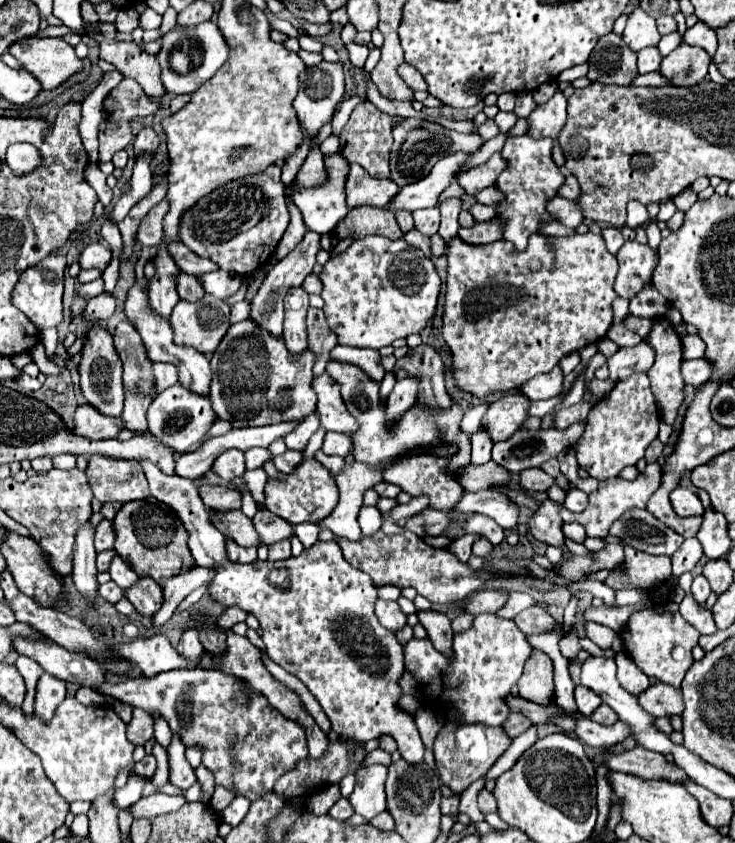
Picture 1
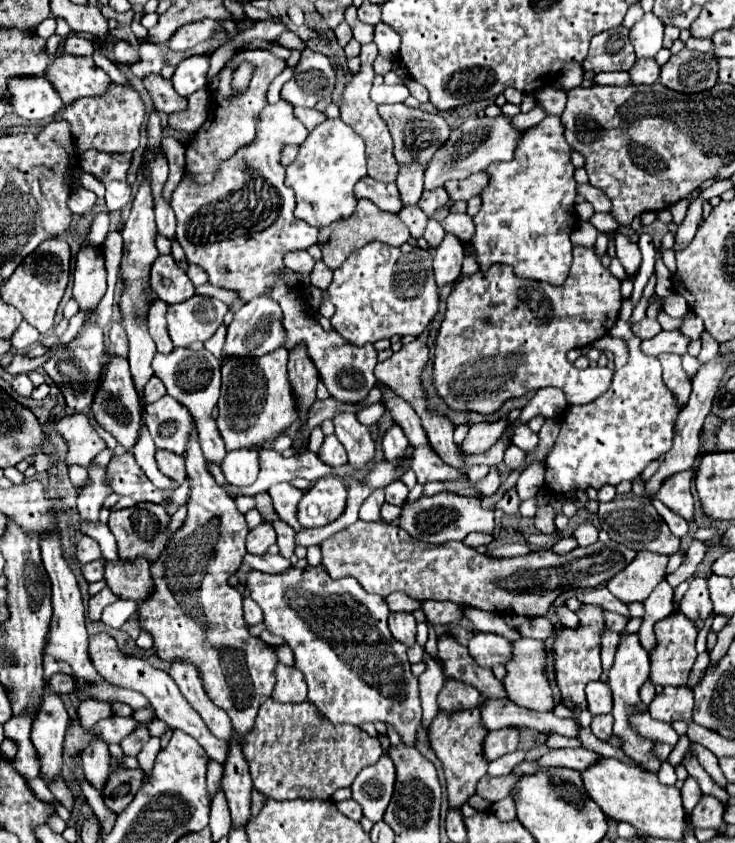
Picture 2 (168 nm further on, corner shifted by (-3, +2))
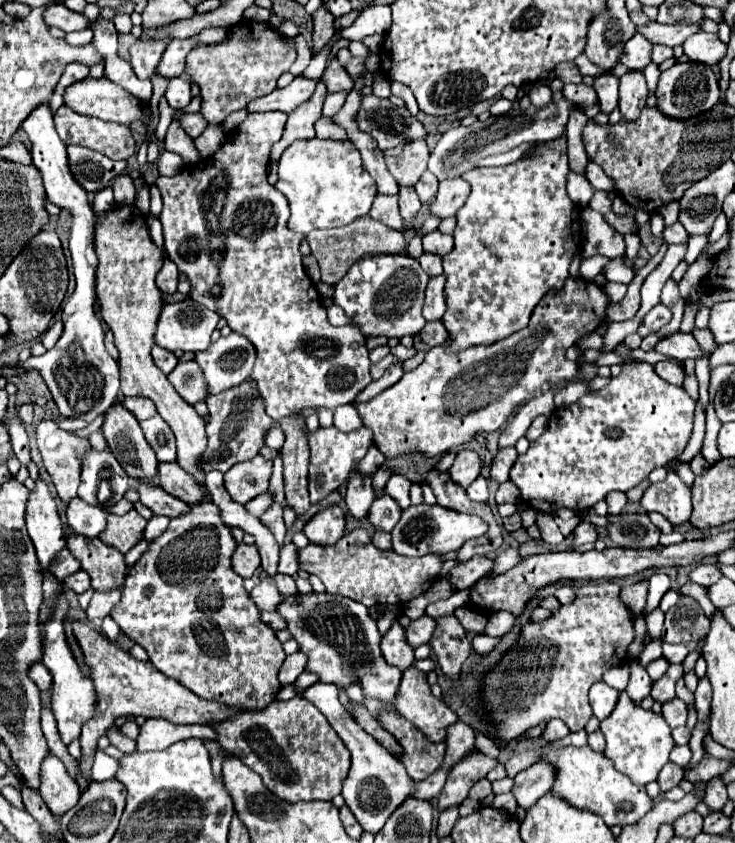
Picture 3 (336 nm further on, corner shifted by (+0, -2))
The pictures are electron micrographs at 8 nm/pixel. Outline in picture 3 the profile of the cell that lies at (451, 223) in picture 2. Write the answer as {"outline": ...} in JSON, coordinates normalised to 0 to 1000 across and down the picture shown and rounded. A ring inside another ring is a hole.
{"outline":[[[597,272],[584,274],[584,276],[576,281],[576,295],[605,305],[605,302],[614,300],[614,295],[616,295],[616,279],[605,279],[605,276],[600,276]]]}

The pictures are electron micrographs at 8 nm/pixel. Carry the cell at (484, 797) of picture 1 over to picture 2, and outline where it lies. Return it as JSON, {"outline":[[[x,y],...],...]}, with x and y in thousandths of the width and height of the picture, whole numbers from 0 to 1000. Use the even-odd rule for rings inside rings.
{"outline":[[[691,917],[691,919],[683,919],[683,922],[669,922],[669,919],[659,919],[653,926],[650,926],[650,936],[648,941],[659,948],[664,948],[667,953],[675,953],[680,948],[686,948],[688,943],[694,943],[697,934],[702,931],[702,926],[710,921],[710,918]]]}

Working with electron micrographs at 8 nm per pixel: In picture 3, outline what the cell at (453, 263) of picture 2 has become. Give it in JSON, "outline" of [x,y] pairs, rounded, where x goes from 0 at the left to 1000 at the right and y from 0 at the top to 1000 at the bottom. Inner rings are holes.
{"outline":[[[605,324],[586,329],[578,348],[578,362],[576,362],[576,376],[581,381],[595,381],[605,371]]]}

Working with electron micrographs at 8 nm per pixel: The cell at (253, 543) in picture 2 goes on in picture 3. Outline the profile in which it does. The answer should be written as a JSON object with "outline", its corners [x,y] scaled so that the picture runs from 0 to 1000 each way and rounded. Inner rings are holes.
{"outline":[[[325,644],[322,654],[317,656],[317,675],[328,682],[328,684],[341,684],[355,670],[355,661],[350,654],[350,647],[336,647],[336,644]]]}

